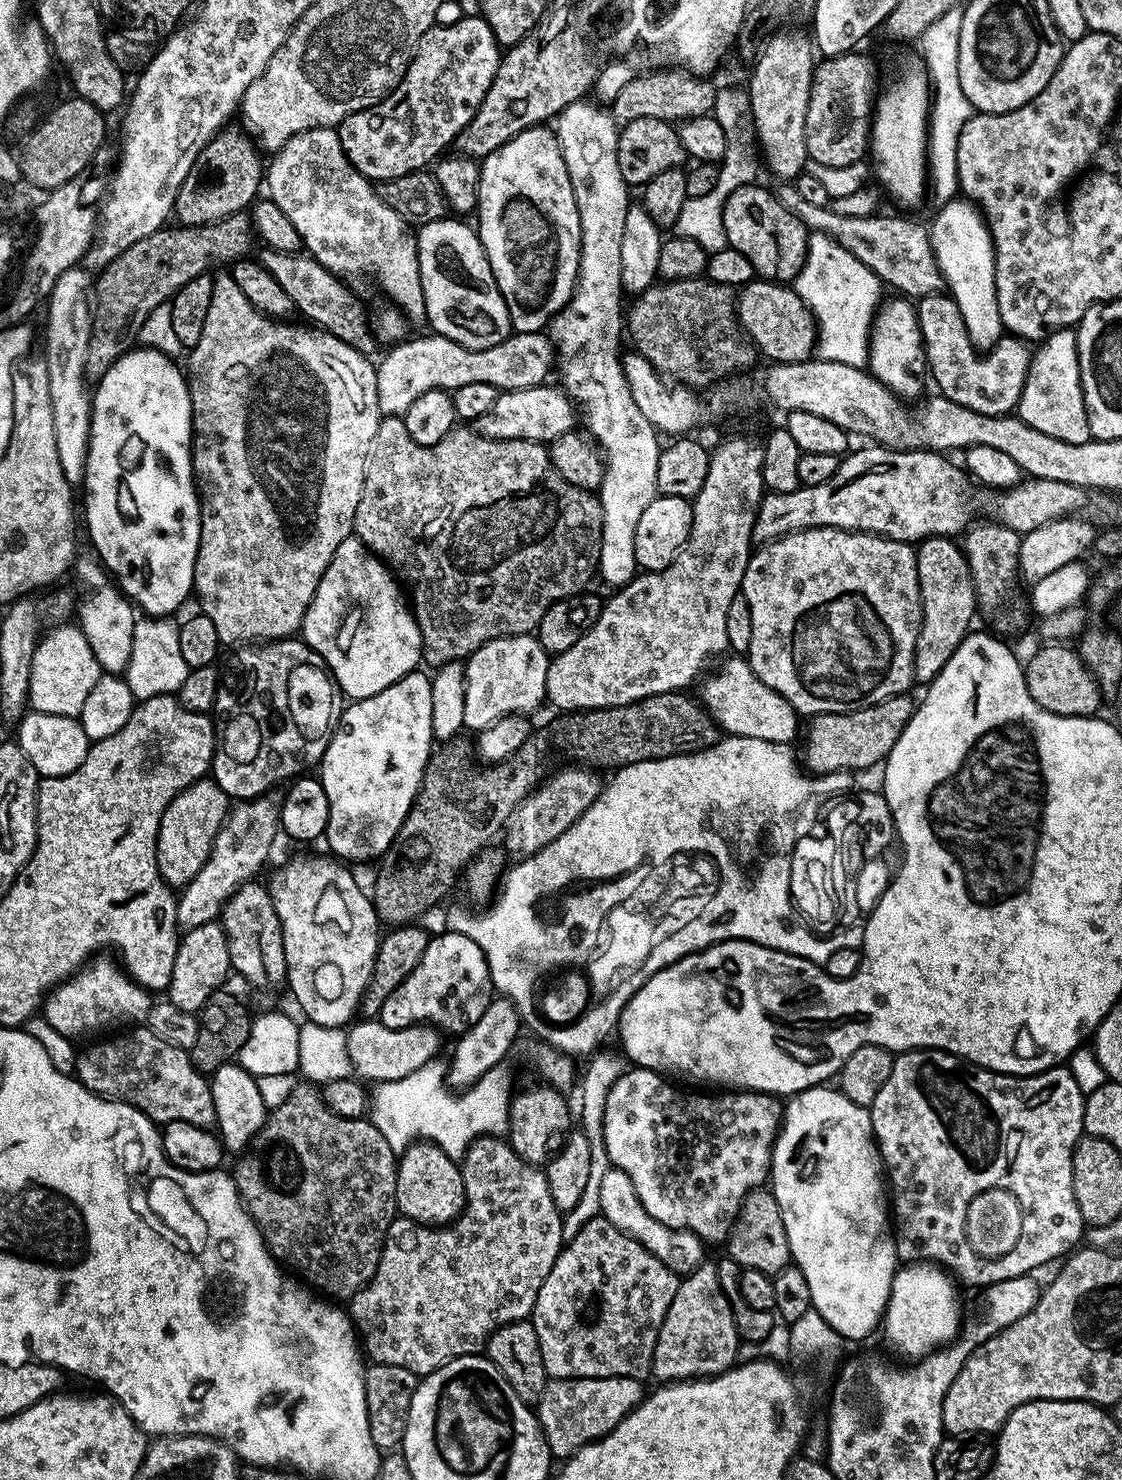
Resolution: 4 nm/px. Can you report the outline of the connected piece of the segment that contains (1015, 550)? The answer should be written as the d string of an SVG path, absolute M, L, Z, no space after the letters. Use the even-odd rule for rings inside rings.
M985 519L985 524L976 522L971 525L963 533L962 547L964 549L964 556L968 559L970 566L970 574L974 582L974 590L978 597L978 604L981 609L984 608L988 612L996 612L996 628L997 633L1000 632L1020 632L1028 624L1029 613L1023 612L1020 608L1000 608L1008 600L1008 595L1012 592L1012 587L1015 586L1016 580L1018 584L1018 573L1020 571L1020 541L1022 539L1021 533L1010 530L1006 526L996 523L995 519Z

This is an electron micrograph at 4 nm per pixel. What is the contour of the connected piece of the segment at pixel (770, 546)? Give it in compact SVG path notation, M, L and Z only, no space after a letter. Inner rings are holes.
M807 528L801 532L791 532L782 538L771 540L770 543L757 547L753 551L752 555L748 558L746 574L742 578L740 587L746 602L750 606L750 622L754 622L754 634L750 637L750 646L746 653L748 664L754 670L754 674L758 674L758 678L762 678L762 682L766 686L770 686L770 690L782 694L782 698L786 698L786 702L790 702L790 706L798 714L804 715L805 712L805 717L811 718L819 716L821 712L853 712L859 708L874 706L891 696L905 695L909 691L908 687L913 687L914 646L918 638L918 630L920 629L920 583L918 582L918 570L916 569L916 549L911 543L902 540L889 540L886 536L874 536L870 532L845 532L843 528Z

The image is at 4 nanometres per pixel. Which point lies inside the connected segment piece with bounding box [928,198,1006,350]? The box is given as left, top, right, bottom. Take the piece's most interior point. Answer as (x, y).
(961, 240)

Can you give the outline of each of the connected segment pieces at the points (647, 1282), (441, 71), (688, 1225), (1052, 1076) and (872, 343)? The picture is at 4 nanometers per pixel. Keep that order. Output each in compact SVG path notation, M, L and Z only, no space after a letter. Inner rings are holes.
M597 1218L586 1222L582 1230L578 1230L578 1238L567 1241L561 1248L550 1274L546 1274L546 1282L538 1290L538 1298L532 1307L530 1317L534 1330L538 1334L538 1346L542 1350L542 1362L544 1369L548 1371L549 1377L557 1380L573 1380L574 1378L614 1378L615 1376L634 1376L644 1378L649 1375L652 1366L652 1355L654 1346L658 1342L658 1330L666 1318L666 1310L670 1310L670 1302L674 1302L674 1294L678 1290L681 1277L670 1266L663 1264L646 1246L642 1246L634 1238L630 1238L618 1226L610 1221Z
M464 15L453 24L436 24L420 40L416 55L396 89L374 106L350 114L338 125L346 158L373 182L427 169L472 121L478 106L482 106L482 98L486 98L486 90L490 90L494 74L498 74L501 55L501 45L497 44L494 30L490 30L483 15Z
M629 1067L614 1082L609 1093L606 1094L604 1112L604 1138L605 1150L609 1155L611 1167L621 1168L622 1171L634 1182L634 1188L642 1206L652 1218L658 1218L664 1226L690 1230L699 1240L709 1245L727 1241L732 1233L736 1216L740 1212L742 1202L756 1188L761 1187L769 1179L772 1171L772 1148L776 1144L776 1135L780 1133L780 1122L784 1119L784 1104L769 1092L746 1092L743 1090L728 1090L723 1094L708 1094L712 1096L699 1096L696 1092L683 1092L671 1079L665 1078L659 1072L651 1072L649 1068Z
M917 1048L899 1053L893 1059L890 1078L886 1078L886 1086L878 1090L878 1098L874 1098L870 1106L872 1132L876 1136L876 1145L880 1148L886 1176L890 1181L890 1208L894 1213L897 1261L931 1262L943 1266L949 1273L954 1274L955 1279L961 1285L964 1283L987 1286L1035 1273L1037 1271L1035 1268L1040 1268L1043 1264L1050 1263L1051 1260L1059 1261L1067 1257L1081 1243L1086 1231L1082 1210L1078 1210L1072 1177L1072 1155L1076 1149L1076 1143L1080 1141L1081 1136L1085 1135L1085 1099L1085 1093L1080 1091L1078 1082L1074 1082L1071 1071L1064 1066L1049 1068L1047 1072L1039 1072L1033 1076L1007 1076L1004 1072L991 1072L988 1068L979 1068L977 1064L970 1064L967 1060L960 1059L959 1056L951 1056L949 1052L939 1052L936 1048ZM995 1188L1006 1190L1020 1203L1022 1234L1018 1234L1018 1242L1014 1250L1010 1250L1010 1254L1002 1254L991 1260L978 1254L978 1250L970 1246L970 1238L966 1236L966 1210L978 1194Z
M908 298L896 299L900 300L885 299L872 320L872 333L868 336L867 367L893 394L905 402L912 402L924 388L924 376L926 380L929 366L913 301Z

